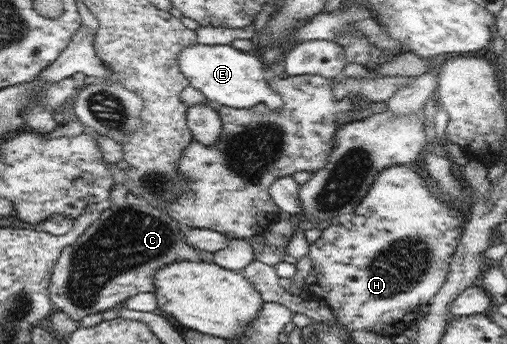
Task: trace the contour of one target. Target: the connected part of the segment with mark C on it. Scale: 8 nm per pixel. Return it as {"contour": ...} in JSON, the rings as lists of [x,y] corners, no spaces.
{"contour":[[[114,184],[109,194],[112,205],[74,243],[62,249],[52,267],[50,300],[55,310],[62,310],[76,321],[90,313],[118,308],[137,293],[154,292],[156,271],[170,263],[207,258],[204,251],[186,242],[185,227],[148,202],[142,206],[128,205],[128,194],[124,184]]]}

